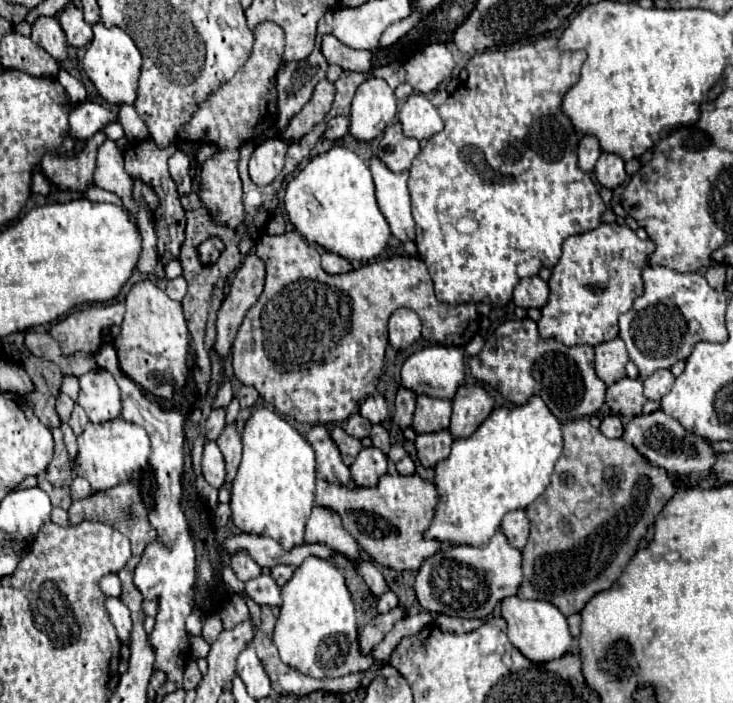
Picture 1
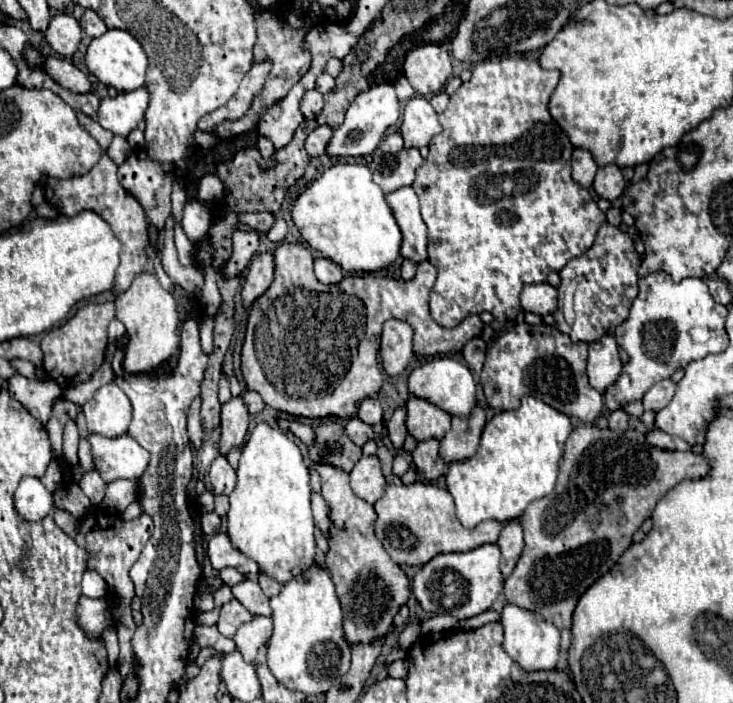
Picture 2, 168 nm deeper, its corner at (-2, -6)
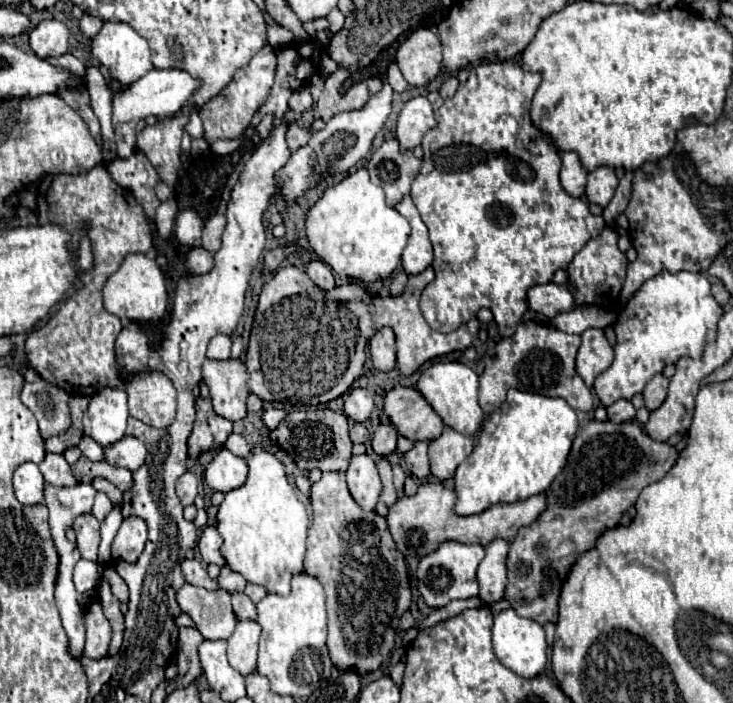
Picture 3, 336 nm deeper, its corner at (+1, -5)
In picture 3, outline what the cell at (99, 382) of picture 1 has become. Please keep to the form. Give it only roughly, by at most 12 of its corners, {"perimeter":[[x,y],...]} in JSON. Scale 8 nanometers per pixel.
{"perimeter":[[102,389],[84,413],[84,435],[108,447],[124,437],[126,393]]}

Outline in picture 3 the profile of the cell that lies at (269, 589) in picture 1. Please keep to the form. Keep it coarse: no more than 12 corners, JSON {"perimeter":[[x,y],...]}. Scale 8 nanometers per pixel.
{"perimeter":[[244,593],[232,595],[238,621],[254,621],[256,605]]}

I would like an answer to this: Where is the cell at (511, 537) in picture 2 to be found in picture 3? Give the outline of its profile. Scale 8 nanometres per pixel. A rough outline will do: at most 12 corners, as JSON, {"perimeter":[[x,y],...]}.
{"perimeter":[[494,539],[478,567],[478,597],[504,599],[510,543]]}

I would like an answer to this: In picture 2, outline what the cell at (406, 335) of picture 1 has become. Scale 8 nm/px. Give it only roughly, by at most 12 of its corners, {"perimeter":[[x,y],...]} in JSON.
{"perimeter":[[387,320],[381,334],[383,368],[389,376],[413,358],[413,328]]}

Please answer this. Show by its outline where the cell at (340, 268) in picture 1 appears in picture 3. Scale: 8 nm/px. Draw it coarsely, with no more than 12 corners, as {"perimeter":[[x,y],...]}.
{"perimeter":[[310,261],[306,275],[316,287],[334,289],[332,269],[322,261]]}

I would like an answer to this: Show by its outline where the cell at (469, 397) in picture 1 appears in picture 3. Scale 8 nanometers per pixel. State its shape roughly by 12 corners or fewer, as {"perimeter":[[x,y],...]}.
{"perimeter":[[444,427],[430,443],[430,471],[454,477],[472,453],[472,439]]}

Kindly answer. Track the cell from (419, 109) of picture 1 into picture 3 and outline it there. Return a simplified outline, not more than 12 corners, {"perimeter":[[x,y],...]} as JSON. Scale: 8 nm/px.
{"perimeter":[[426,97],[410,99],[398,117],[400,149],[420,145],[436,127]]}

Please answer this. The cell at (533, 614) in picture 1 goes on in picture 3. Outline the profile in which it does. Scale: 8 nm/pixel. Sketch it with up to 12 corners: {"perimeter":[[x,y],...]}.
{"perimeter":[[514,609],[494,615],[492,649],[520,677],[546,667],[544,627]]}

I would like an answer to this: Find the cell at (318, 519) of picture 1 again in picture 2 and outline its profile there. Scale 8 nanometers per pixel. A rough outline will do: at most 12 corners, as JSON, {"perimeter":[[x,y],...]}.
{"perimeter":[[311,494],[315,526],[329,538],[329,504]]}

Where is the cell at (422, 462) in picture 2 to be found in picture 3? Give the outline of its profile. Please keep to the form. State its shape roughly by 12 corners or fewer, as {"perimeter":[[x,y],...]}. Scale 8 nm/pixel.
{"perimeter":[[418,441],[406,455],[406,469],[426,479],[430,475],[428,443]]}

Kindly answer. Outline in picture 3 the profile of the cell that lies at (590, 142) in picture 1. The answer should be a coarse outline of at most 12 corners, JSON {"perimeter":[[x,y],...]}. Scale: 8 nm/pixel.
{"perimeter":[[562,153],[560,183],[570,197],[582,197],[586,169],[576,153]]}

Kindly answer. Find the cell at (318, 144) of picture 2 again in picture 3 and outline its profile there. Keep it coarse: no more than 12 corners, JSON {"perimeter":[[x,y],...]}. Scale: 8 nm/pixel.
{"perimeter":[[288,125],[286,143],[292,151],[304,147],[308,131]]}

